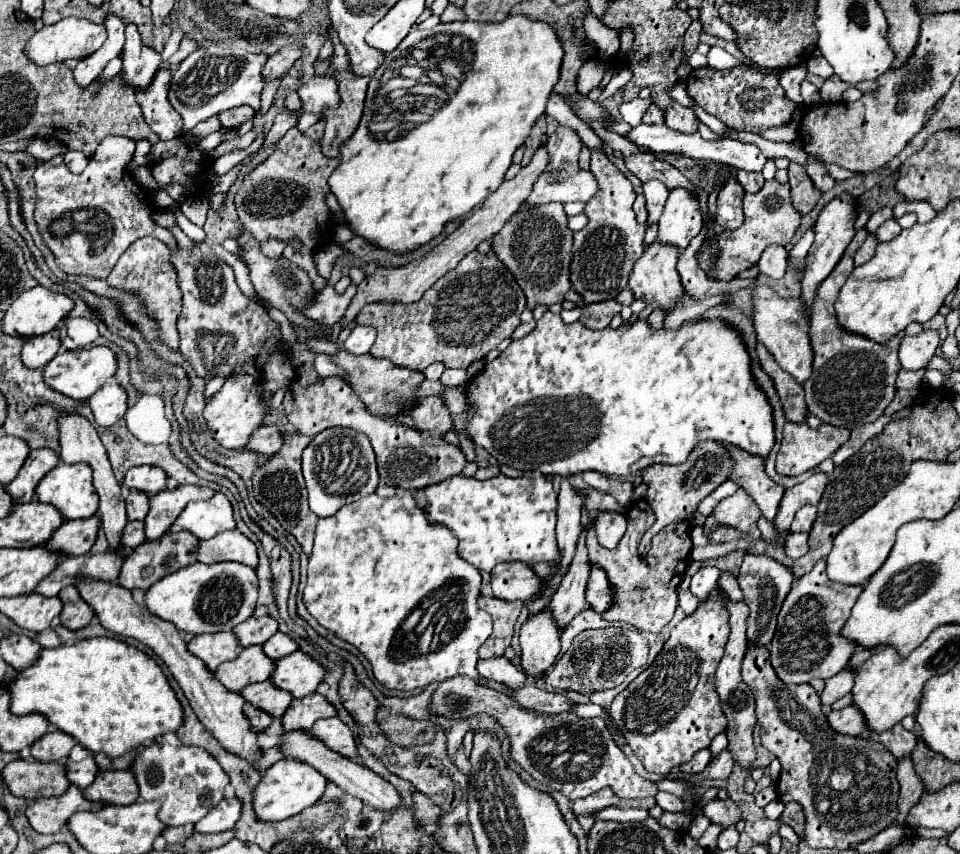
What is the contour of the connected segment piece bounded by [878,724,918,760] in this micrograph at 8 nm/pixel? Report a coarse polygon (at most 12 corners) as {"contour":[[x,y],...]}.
{"contour":[[902,724],[878,734],[880,742],[896,760],[910,756],[916,734]]}

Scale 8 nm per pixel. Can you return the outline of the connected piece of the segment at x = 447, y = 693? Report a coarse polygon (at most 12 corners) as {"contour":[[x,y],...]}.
{"contour":[[454,676],[430,714],[492,716],[510,758],[568,800],[656,796],[602,718],[540,714]]}

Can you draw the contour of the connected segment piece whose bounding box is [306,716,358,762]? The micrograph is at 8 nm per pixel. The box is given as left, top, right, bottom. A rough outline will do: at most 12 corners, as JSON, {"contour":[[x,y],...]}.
{"contour":[[338,716],[316,720],[306,734],[356,762],[356,740]]}

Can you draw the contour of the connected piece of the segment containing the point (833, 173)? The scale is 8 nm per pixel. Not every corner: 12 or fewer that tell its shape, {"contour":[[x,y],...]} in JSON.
{"contour":[[826,163],[826,170],[836,181],[852,176],[849,170],[833,163]]}

